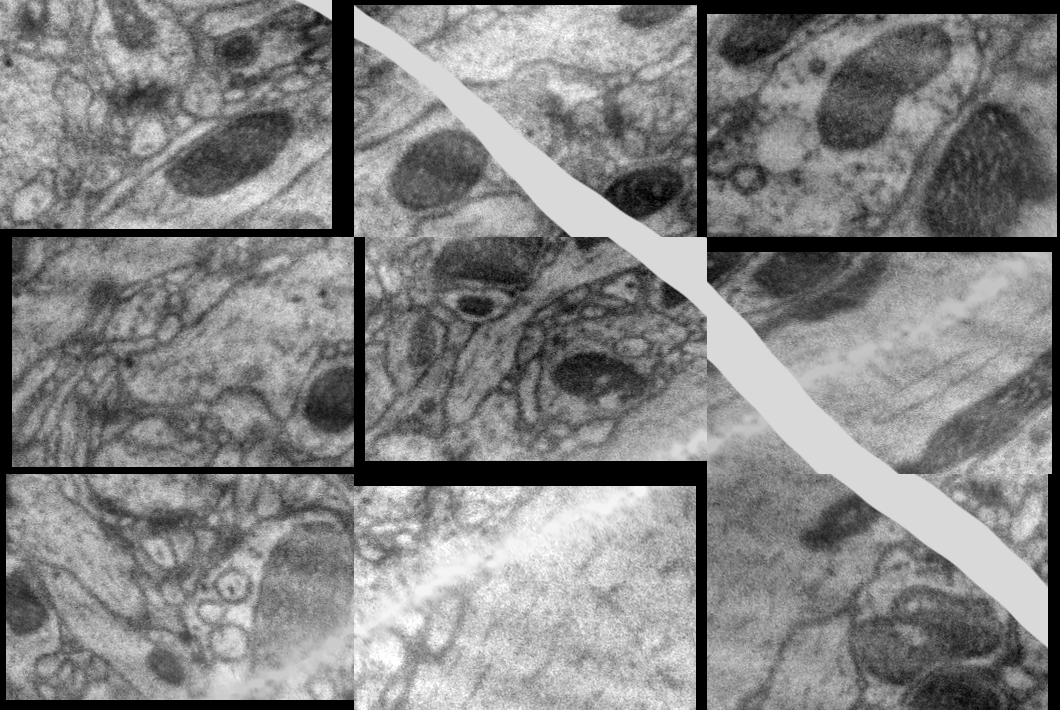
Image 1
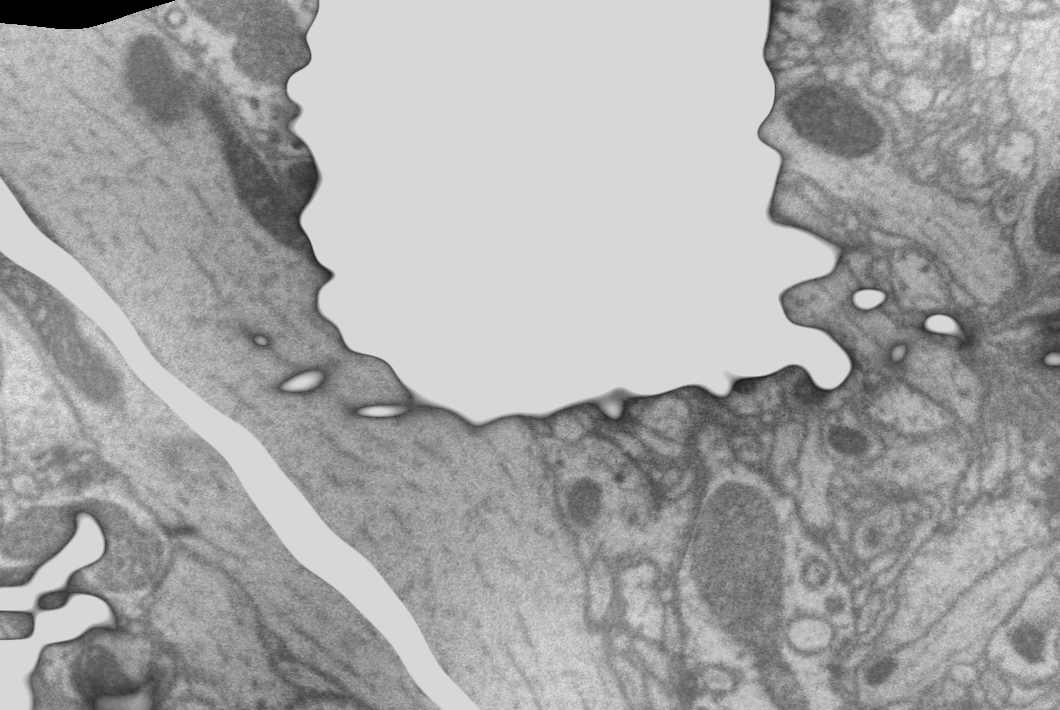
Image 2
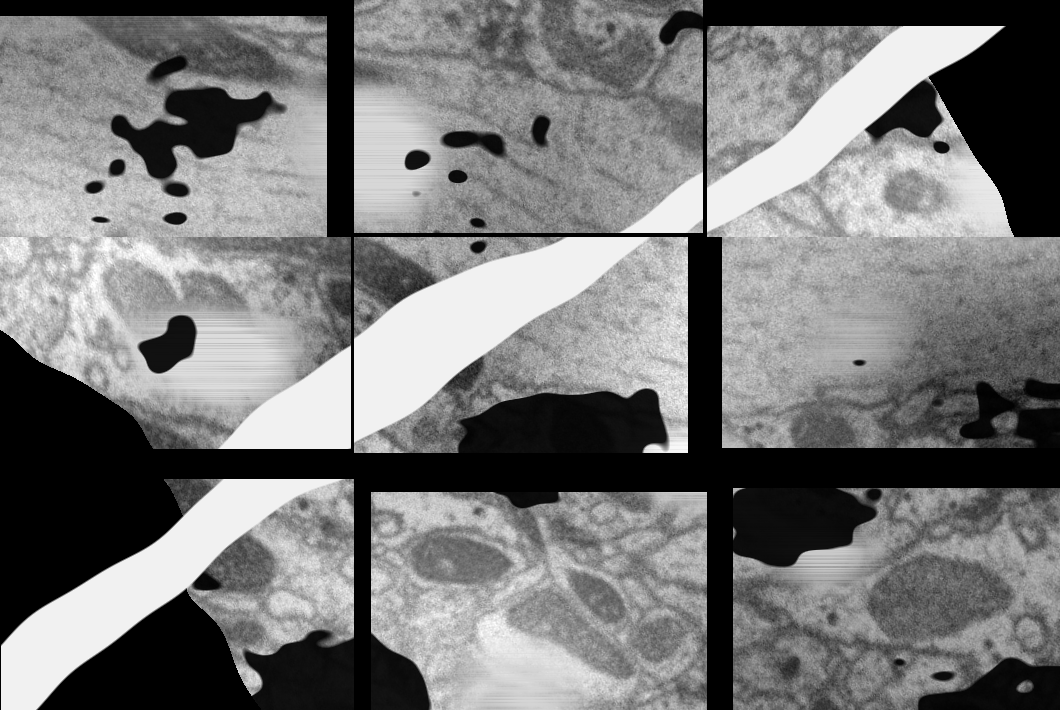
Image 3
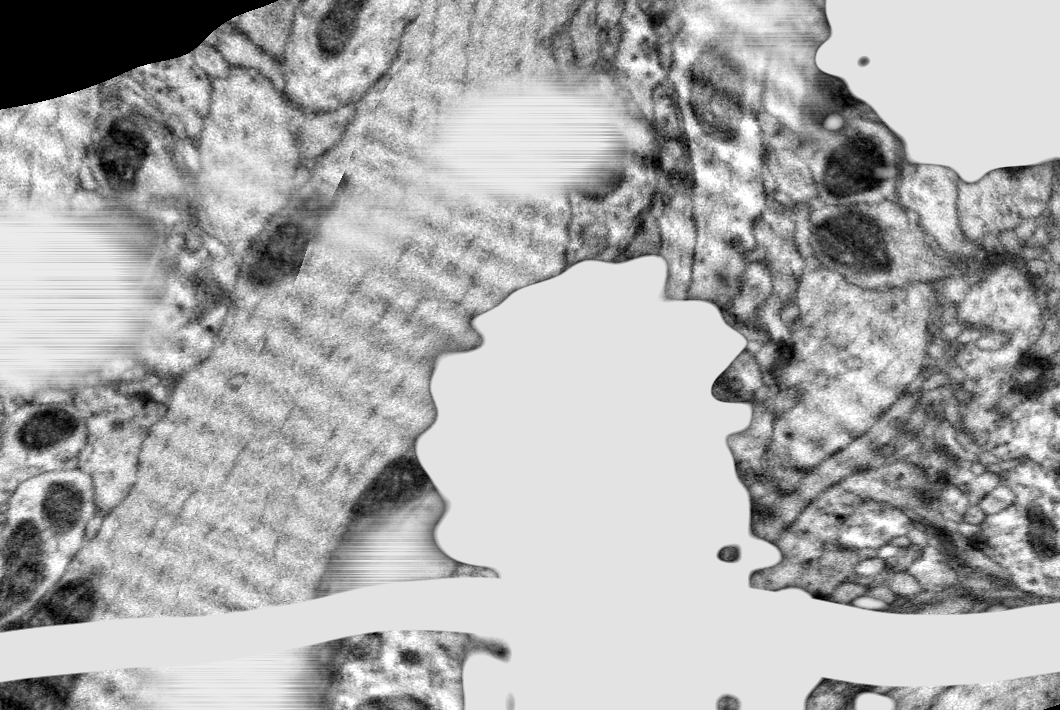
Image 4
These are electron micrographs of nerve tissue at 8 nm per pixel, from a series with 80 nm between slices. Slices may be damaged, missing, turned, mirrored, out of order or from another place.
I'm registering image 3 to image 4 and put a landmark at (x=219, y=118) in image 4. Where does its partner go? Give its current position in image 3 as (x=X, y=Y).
(x=769, y=59)

